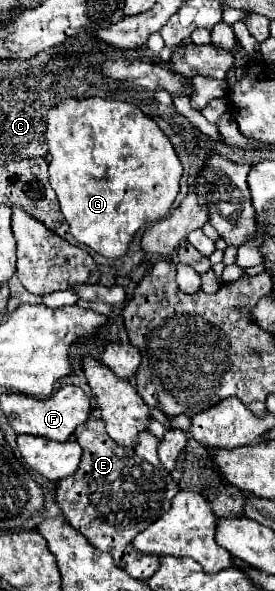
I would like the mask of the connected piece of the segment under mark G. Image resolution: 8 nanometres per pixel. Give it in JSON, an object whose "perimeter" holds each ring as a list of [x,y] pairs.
{"perimeter":[[[102,97],[64,99],[46,115],[46,141],[50,153],[50,185],[58,195],[70,233],[92,251],[112,259],[122,257],[140,227],[166,217],[170,211],[178,193],[182,165],[168,137],[136,105]]]}

